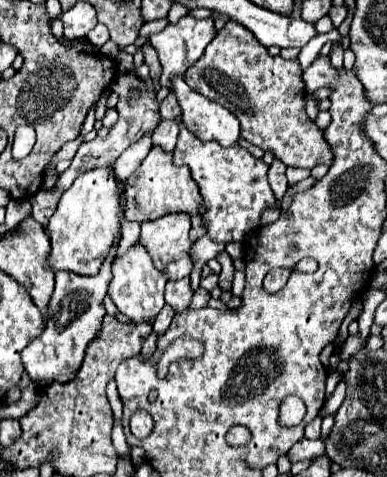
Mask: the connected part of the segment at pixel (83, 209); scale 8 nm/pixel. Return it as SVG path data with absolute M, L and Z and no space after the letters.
M112 167L92 169L76 177L72 187L62 195L58 209L50 217L50 255L48 267L76 275L96 275L106 253L112 249L114 235L120 233L118 215L124 211L124 195L116 193L116 177Z

